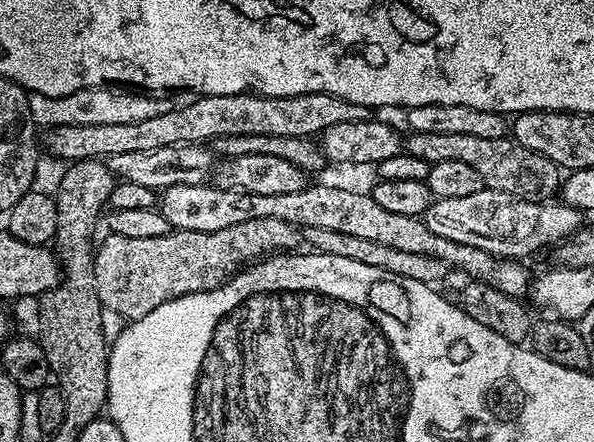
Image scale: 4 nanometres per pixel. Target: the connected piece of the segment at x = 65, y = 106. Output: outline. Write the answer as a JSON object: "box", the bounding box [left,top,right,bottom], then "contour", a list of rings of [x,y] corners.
{"box":[29,88,171,128],"contour":[[[86,88],[58,98],[30,93],[29,107],[34,123],[41,128],[83,124],[135,124],[139,120],[151,120],[151,116],[159,116],[170,110],[171,102],[167,99],[165,96],[150,96],[145,92],[122,92],[117,88]]]}

